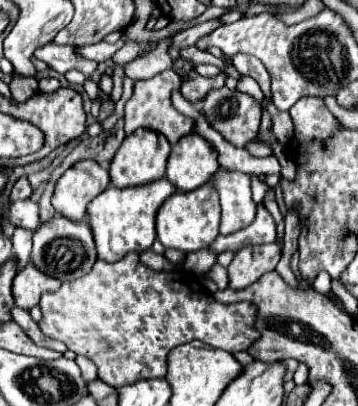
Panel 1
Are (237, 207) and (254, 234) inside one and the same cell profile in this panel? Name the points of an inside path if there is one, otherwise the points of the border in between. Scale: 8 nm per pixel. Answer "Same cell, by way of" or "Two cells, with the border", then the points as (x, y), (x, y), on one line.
Two cells, with the border (220, 235), (229, 235), (233, 232), (238, 232), (239, 230), (242, 230), (243, 228), (250, 226), (255, 221), (258, 206)

